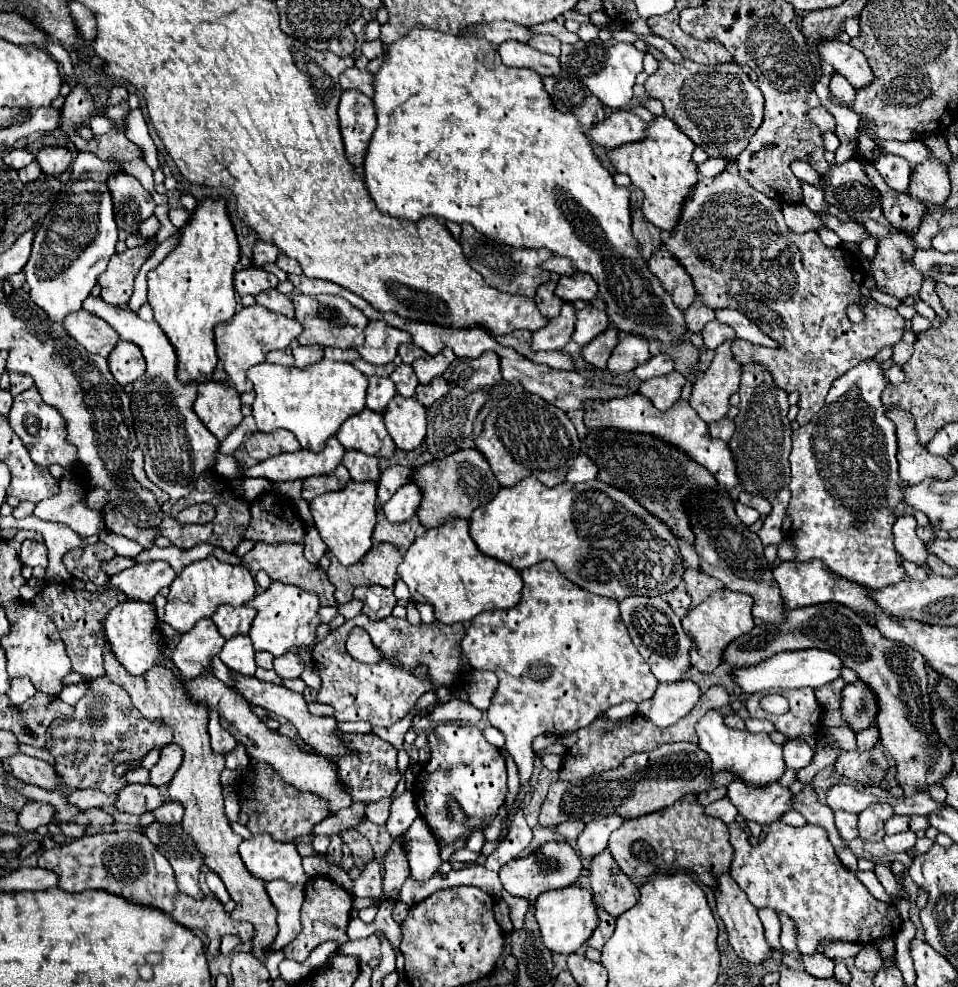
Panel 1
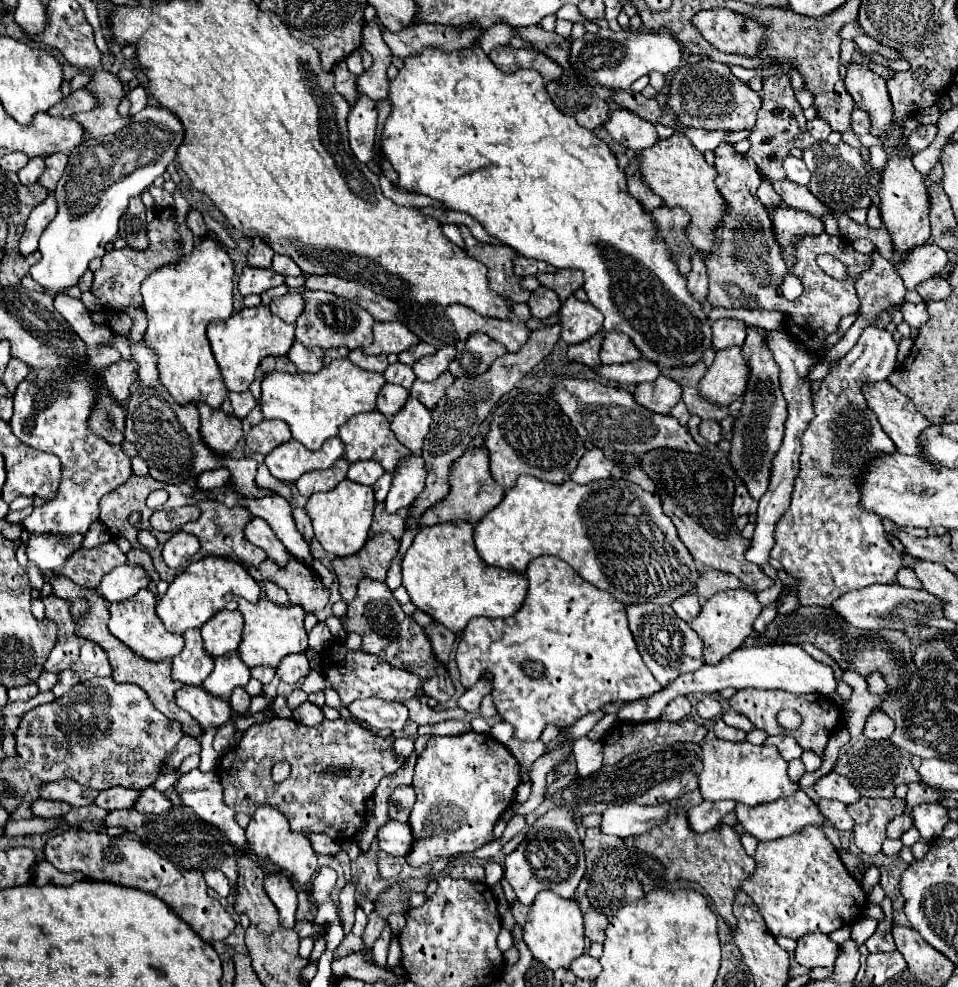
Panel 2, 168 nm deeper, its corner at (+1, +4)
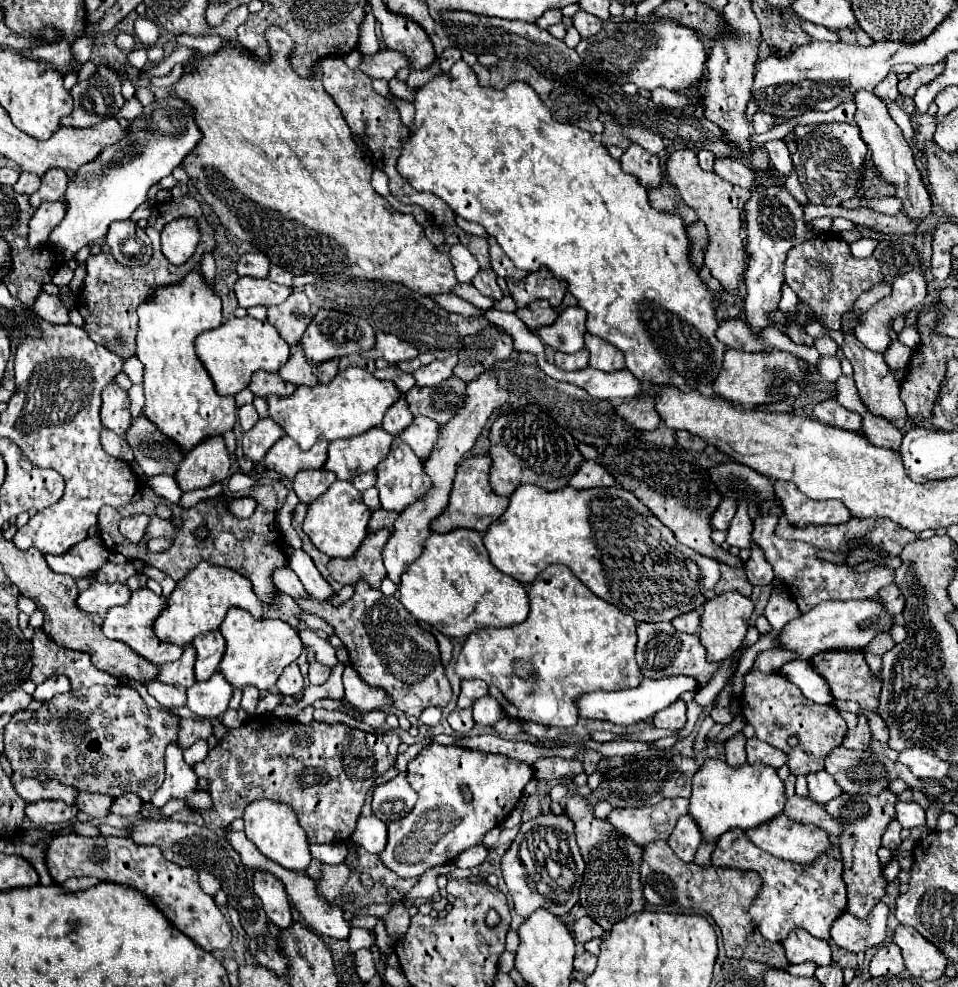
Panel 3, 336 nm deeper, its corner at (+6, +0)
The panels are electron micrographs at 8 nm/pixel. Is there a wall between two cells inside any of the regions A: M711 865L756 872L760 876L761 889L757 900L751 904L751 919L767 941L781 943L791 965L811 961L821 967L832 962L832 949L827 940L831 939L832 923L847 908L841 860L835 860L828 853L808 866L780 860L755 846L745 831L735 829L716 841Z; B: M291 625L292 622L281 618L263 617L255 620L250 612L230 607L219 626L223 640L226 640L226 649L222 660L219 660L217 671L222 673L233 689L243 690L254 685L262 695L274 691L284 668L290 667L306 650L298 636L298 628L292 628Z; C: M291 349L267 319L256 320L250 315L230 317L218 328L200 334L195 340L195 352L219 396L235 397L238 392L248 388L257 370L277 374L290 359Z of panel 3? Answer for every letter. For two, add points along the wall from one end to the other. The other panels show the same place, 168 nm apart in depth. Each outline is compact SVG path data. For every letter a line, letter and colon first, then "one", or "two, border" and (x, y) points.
A: two, border (826, 940), (812, 935), (804, 927), (797, 926), (780, 942)
B: one
C: one

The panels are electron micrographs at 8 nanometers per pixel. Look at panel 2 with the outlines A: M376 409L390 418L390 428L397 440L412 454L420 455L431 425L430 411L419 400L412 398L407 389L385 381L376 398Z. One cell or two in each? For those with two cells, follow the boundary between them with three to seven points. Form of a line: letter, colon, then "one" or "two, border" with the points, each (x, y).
A: two, border (409, 394), (400, 407), (391, 419)

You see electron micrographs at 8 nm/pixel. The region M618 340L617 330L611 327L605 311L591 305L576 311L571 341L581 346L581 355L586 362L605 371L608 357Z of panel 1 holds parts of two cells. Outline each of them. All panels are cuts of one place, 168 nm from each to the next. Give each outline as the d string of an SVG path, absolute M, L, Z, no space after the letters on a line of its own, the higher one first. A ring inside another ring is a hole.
M587 305L586 308L576 311L575 329L571 341L576 345L585 346L609 327L611 325L606 312Z
M609 327L598 334L594 340L585 344L585 346L581 346L582 358L595 368L605 371L607 369L608 357L612 353L612 349L616 347L618 340L616 328Z

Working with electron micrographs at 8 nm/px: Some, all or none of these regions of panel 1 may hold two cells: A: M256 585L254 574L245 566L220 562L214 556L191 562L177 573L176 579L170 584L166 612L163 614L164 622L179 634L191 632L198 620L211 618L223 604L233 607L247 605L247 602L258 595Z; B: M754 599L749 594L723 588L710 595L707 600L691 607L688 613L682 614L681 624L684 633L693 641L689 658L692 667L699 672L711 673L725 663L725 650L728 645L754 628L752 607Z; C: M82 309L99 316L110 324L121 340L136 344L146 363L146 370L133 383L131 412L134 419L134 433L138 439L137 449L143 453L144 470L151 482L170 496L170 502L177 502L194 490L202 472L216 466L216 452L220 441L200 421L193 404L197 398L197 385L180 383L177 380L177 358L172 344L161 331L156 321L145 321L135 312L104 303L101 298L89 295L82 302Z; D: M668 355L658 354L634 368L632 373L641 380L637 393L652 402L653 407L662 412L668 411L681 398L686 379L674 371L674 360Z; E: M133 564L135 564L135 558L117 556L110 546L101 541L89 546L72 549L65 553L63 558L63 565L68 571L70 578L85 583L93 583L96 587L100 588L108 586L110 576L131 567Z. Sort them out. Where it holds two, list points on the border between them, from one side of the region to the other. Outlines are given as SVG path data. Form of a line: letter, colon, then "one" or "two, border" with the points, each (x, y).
A: one
B: one
C: one
D: two, border (673, 371), (657, 377), (642, 382)
E: two, border (116, 556), (102, 565), (102, 568), (109, 576)

